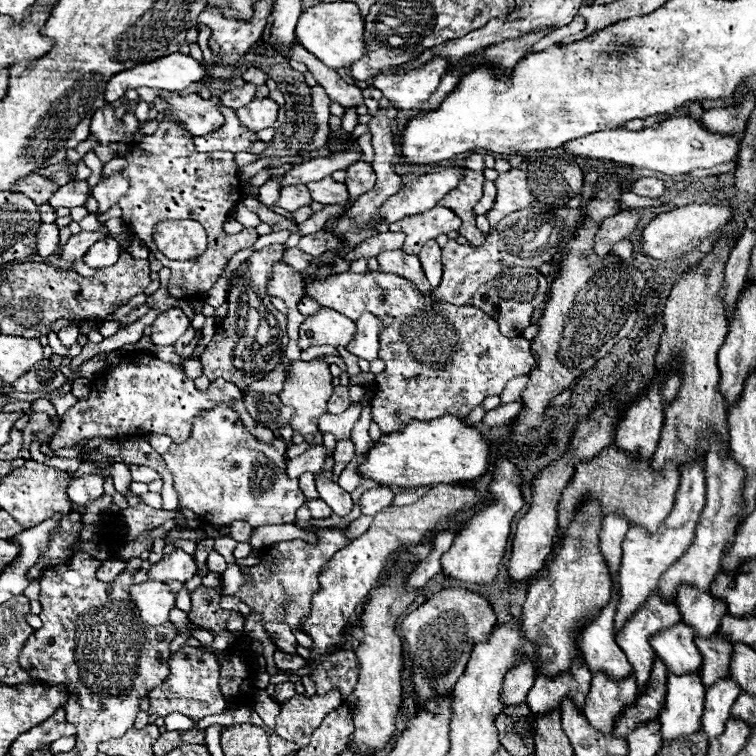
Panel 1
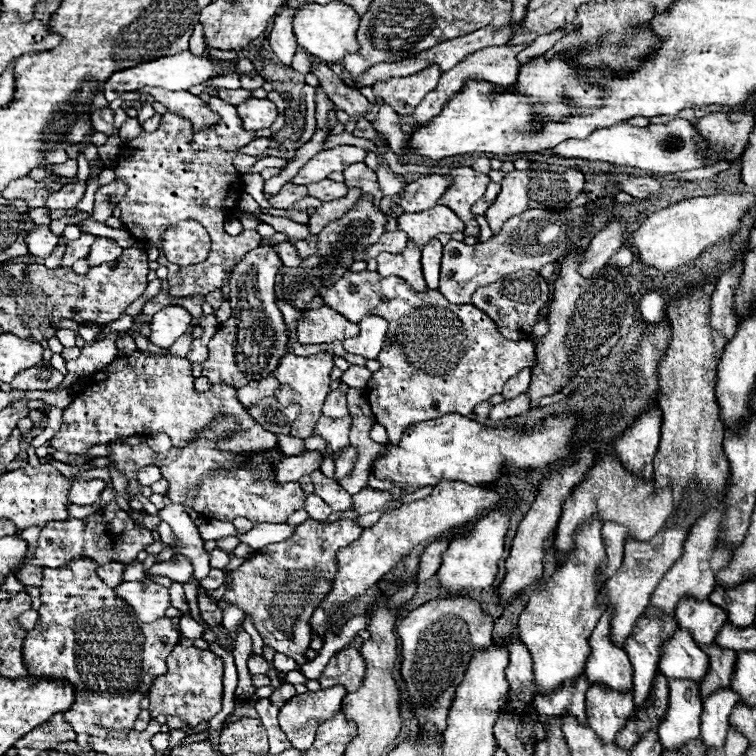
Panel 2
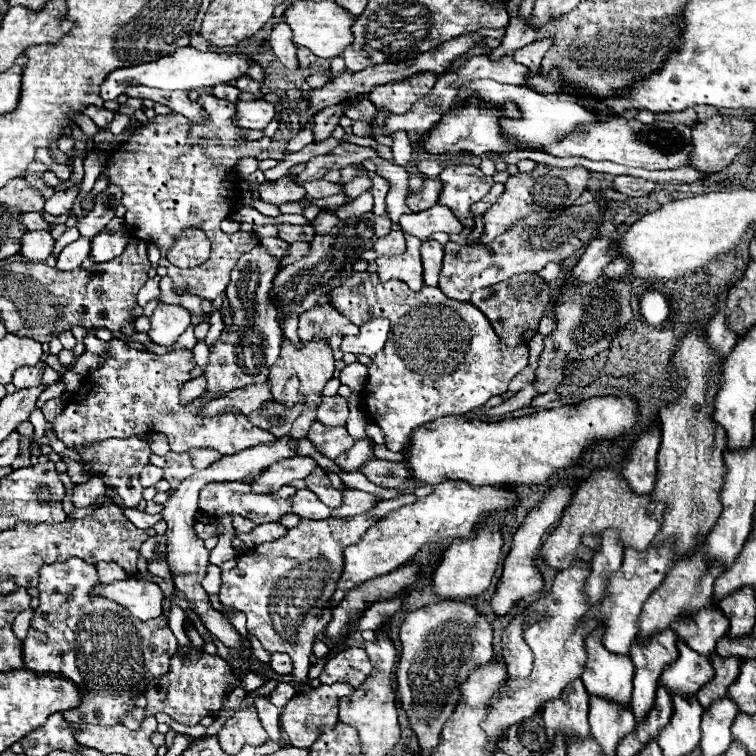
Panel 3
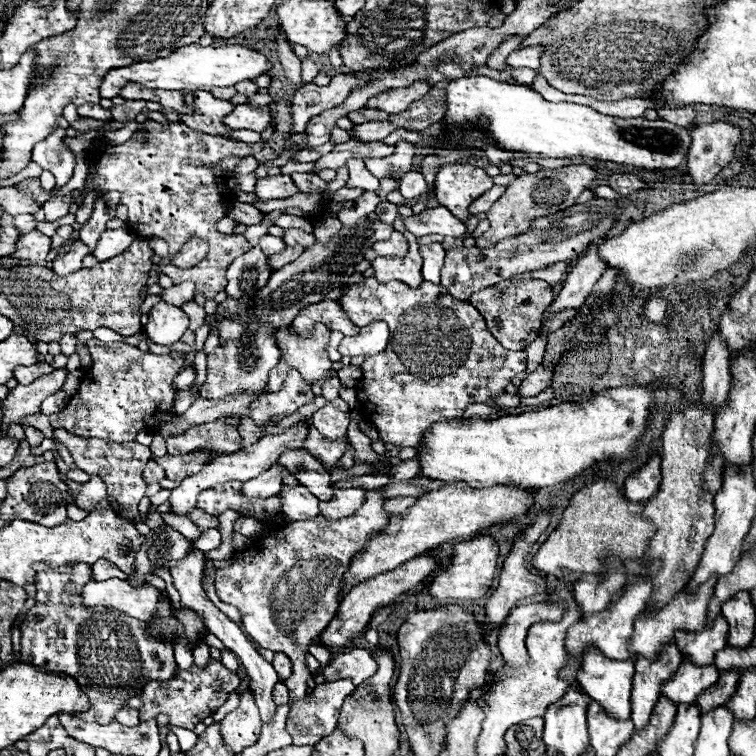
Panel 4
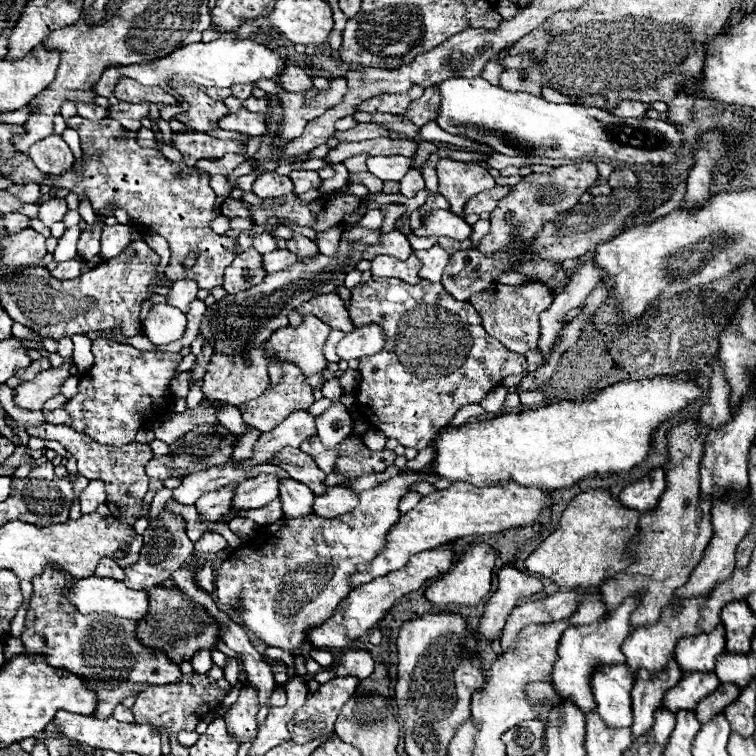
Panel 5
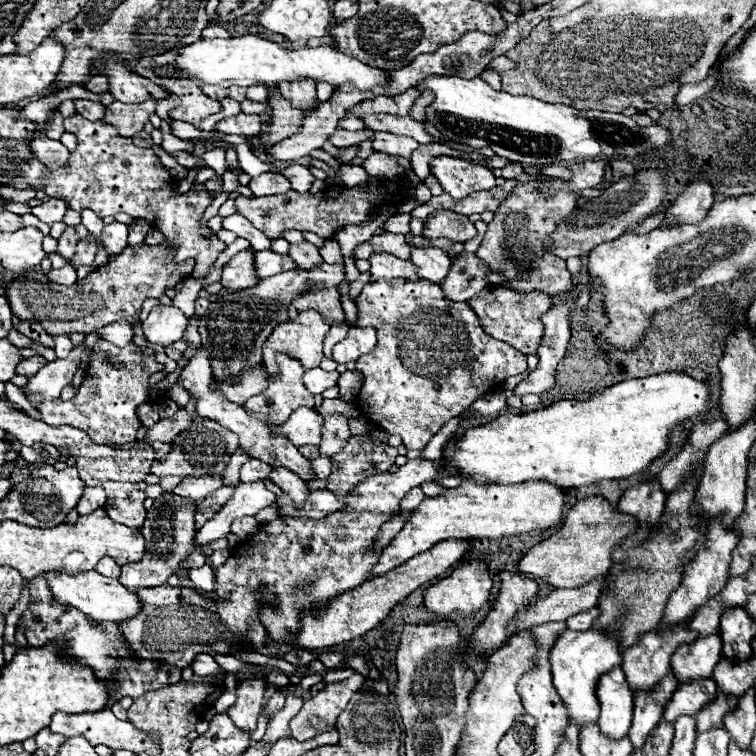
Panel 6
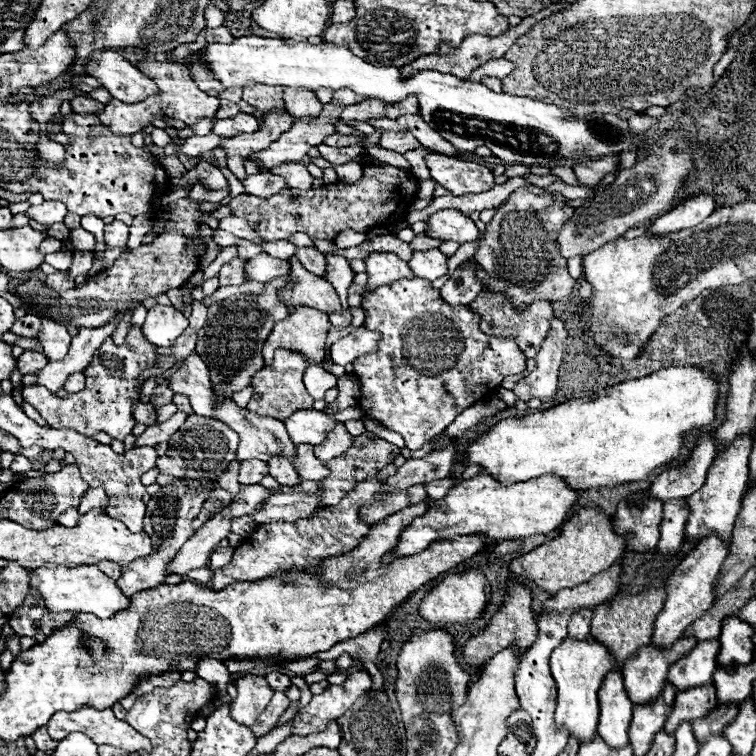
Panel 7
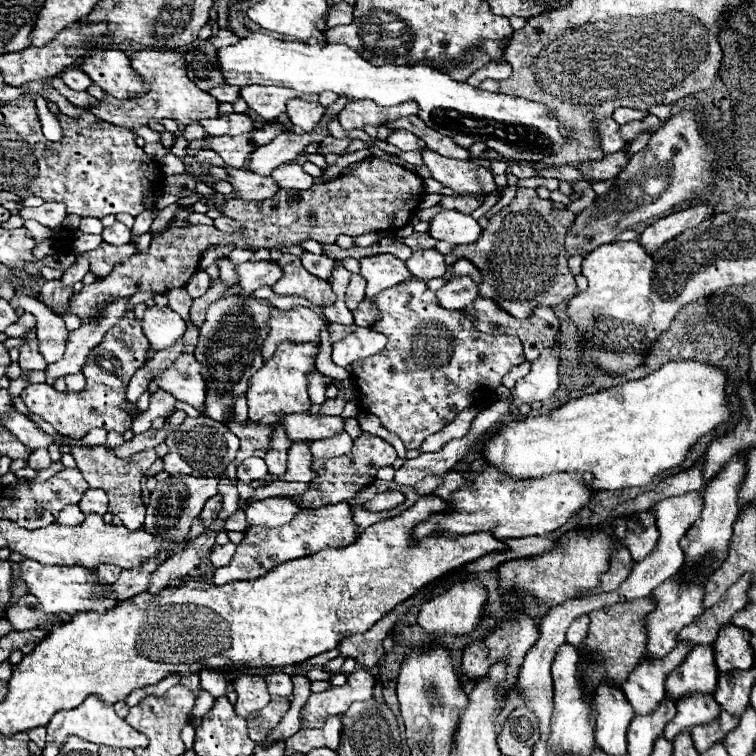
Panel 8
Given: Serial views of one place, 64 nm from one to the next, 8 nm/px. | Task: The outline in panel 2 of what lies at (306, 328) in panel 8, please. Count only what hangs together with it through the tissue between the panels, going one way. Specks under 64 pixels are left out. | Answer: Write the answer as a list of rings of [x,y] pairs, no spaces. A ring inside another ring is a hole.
[[[322,352],[318,356],[312,356],[312,358],[302,358],[302,356],[296,356],[296,354],[284,354],[284,358],[280,360],[278,368],[274,370],[276,378],[280,380],[282,388],[276,390],[276,398],[288,406],[292,404],[298,404],[300,406],[300,412],[296,416],[296,420],[292,422],[292,436],[296,438],[308,438],[312,436],[312,430],[322,414],[322,406],[324,406],[324,400],[326,396],[330,394],[330,370],[332,370],[334,362],[332,362],[332,356]]]

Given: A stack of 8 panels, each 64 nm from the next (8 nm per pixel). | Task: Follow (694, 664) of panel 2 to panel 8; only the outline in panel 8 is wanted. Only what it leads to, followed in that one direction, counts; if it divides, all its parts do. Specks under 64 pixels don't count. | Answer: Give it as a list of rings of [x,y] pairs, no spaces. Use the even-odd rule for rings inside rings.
[[[692,694],[692,698],[680,698],[676,702],[676,718],[668,722],[664,728],[664,738],[674,740],[676,734],[690,730],[696,724],[708,724],[710,720],[718,718],[720,704],[712,698],[712,694]]]

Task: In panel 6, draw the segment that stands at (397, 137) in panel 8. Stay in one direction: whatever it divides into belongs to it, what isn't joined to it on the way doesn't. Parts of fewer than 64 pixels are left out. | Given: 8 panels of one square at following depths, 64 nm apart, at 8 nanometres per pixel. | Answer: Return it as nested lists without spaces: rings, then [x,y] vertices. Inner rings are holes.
[[[378,132],[372,140],[372,150],[392,156],[404,156],[410,158],[410,154],[418,148],[418,142],[408,136],[396,136],[390,132]]]

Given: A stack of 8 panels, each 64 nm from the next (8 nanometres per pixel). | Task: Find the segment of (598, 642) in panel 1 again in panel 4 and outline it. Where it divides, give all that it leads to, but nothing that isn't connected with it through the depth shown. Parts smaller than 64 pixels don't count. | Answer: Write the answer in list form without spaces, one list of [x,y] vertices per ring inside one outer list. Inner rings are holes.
[[[586,650],[584,666],[580,666],[580,686],[614,718],[630,718],[632,678],[632,660],[612,662],[612,658],[604,658],[600,650]]]

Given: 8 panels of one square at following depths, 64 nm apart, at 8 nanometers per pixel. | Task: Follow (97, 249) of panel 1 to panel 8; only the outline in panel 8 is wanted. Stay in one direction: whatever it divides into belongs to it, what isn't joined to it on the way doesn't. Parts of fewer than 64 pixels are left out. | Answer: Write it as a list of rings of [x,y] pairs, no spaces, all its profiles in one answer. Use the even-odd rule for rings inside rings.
[[[114,222],[112,226],[104,228],[102,232],[102,238],[106,244],[112,244],[112,246],[122,246],[122,244],[128,244],[130,242],[130,228],[122,222]]]

